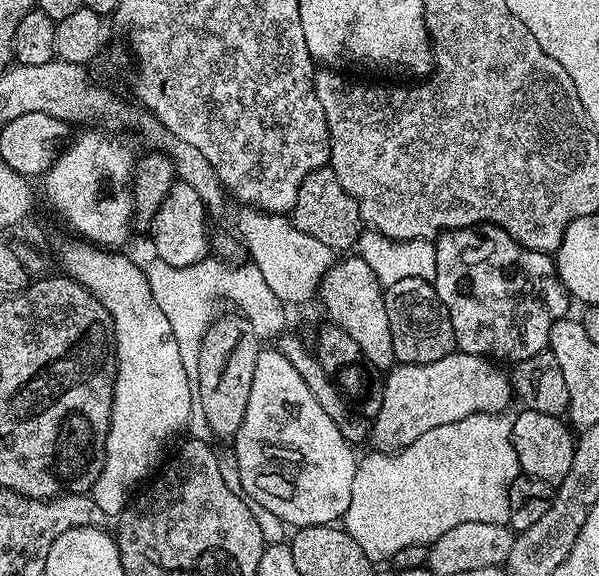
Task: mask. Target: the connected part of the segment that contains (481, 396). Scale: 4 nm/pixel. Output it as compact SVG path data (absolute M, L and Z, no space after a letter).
M459 350L443 357L443 361L431 361L427 365L403 363L394 366L384 376L385 384L380 388L383 401L379 413L371 421L372 450L396 453L419 441L423 433L431 433L431 429L457 423L463 417L478 413L504 412L514 393L510 376L496 366L500 367L484 355L468 355Z

